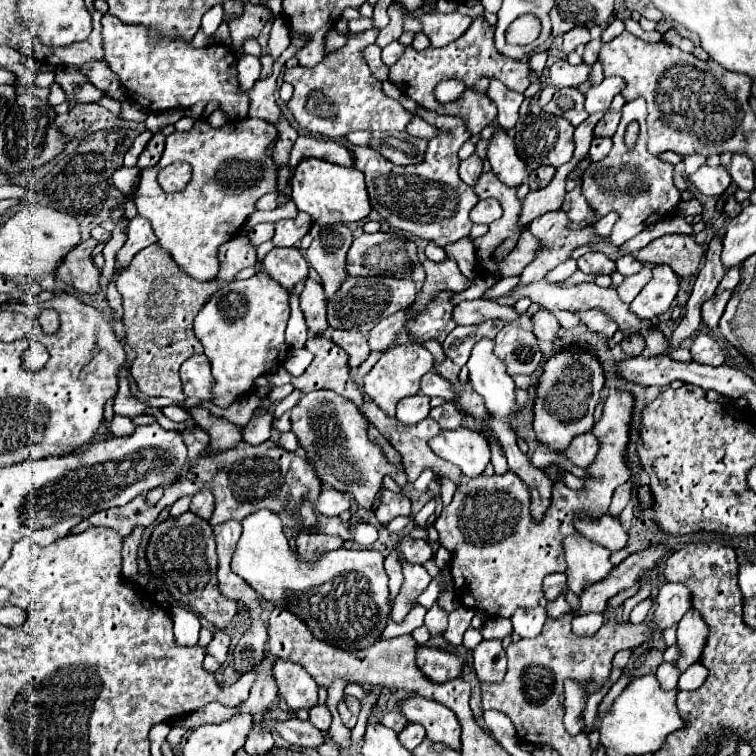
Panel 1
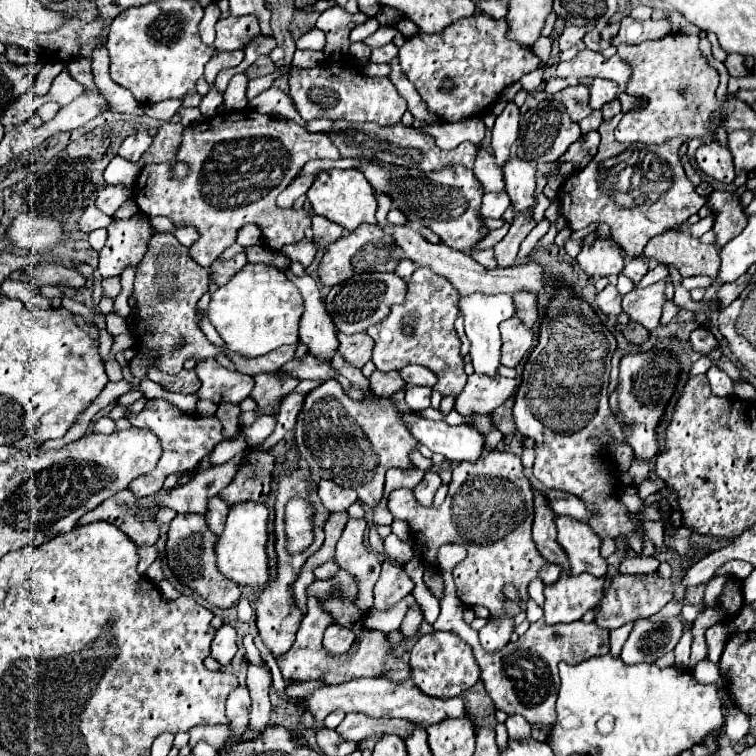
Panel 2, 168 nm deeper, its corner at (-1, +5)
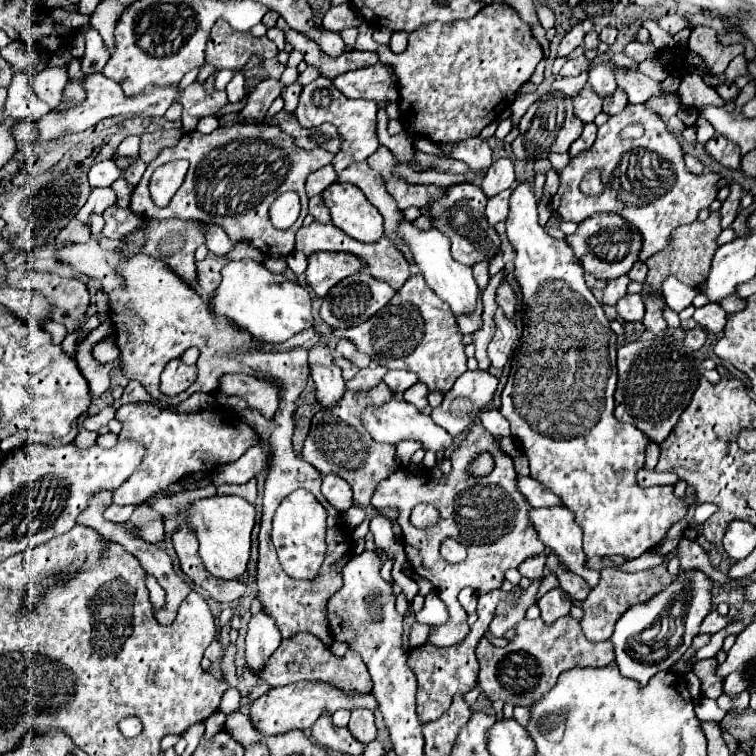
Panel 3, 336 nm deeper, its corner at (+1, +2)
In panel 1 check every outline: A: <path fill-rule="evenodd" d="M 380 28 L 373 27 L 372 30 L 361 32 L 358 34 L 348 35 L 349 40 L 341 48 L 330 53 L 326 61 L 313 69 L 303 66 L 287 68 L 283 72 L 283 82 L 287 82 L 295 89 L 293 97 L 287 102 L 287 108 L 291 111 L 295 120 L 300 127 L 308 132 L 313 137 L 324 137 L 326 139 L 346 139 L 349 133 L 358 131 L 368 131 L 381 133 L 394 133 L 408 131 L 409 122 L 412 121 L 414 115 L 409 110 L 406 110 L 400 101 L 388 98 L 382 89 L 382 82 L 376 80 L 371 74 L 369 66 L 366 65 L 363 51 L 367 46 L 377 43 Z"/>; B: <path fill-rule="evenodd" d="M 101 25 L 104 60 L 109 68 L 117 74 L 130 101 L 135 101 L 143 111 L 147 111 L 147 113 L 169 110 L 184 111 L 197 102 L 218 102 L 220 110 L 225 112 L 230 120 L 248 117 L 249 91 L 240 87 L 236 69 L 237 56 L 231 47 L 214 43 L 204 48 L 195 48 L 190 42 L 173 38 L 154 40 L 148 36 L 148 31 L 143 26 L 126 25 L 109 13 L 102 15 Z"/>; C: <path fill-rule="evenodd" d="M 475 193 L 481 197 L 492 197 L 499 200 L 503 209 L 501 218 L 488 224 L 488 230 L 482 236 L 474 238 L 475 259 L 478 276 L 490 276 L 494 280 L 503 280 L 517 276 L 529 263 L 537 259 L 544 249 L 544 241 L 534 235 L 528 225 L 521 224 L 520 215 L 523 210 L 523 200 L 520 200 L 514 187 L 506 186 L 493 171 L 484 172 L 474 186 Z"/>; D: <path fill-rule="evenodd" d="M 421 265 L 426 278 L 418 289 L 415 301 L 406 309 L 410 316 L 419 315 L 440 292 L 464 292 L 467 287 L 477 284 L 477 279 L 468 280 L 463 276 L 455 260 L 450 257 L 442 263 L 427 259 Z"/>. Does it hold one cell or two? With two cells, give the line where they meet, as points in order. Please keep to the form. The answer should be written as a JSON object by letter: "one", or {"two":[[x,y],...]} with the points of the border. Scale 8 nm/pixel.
{"A":"one","B":"one","C":"one","D":"one"}

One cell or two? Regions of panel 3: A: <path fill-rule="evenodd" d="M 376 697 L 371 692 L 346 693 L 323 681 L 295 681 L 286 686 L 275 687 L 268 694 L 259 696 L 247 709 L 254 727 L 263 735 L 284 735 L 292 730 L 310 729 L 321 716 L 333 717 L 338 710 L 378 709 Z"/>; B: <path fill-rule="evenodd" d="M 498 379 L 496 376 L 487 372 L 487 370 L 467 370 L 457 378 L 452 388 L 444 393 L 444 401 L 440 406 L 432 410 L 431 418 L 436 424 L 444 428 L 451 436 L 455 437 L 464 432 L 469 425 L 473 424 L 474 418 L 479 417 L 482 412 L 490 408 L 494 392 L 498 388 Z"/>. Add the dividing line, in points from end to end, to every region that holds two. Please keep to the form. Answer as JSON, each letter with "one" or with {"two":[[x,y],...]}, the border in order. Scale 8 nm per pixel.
{"A":"one","B":"one"}

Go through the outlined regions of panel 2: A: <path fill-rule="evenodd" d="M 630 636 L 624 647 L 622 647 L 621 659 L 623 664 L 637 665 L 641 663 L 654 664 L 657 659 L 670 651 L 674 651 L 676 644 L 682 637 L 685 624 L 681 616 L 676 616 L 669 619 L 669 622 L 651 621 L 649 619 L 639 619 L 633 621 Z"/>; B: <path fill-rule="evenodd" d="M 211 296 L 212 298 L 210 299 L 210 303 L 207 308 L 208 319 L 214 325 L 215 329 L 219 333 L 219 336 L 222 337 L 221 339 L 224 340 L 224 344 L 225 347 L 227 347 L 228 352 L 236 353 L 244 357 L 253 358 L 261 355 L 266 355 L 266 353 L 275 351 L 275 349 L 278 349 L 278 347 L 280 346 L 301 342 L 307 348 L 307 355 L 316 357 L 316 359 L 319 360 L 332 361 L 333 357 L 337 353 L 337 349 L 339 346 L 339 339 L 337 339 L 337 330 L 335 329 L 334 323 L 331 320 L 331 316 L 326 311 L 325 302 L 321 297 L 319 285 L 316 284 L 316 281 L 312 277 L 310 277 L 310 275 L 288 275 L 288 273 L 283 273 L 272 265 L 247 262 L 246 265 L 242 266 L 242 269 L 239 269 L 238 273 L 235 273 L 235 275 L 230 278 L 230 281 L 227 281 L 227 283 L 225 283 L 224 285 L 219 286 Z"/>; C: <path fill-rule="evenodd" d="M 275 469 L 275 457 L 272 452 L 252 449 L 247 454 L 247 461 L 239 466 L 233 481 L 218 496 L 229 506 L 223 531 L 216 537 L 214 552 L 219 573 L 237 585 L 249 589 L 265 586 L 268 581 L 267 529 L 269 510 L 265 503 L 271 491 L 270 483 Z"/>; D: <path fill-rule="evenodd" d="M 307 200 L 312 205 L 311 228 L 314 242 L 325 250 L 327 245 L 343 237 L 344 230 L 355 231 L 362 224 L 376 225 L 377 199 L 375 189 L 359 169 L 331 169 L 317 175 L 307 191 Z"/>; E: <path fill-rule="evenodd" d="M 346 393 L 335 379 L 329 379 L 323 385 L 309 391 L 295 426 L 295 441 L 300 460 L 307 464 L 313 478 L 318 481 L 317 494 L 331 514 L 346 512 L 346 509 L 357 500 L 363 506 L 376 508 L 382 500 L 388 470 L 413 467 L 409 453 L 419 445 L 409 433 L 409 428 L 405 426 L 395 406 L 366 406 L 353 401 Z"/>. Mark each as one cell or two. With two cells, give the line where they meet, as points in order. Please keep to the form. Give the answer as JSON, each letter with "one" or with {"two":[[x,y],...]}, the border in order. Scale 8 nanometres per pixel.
{"A":"one","B":{"two":[[290,275],[290,279],[301,295],[304,307],[299,320],[299,341]]},"C":{"two":[[264,504],[253,500],[241,500],[229,506]]},"D":{"two":[[312,213],[325,216],[337,222],[344,229]]},"E":{"two":[[317,480],[319,478],[328,478],[344,487],[351,488],[356,493],[357,499]]}}

